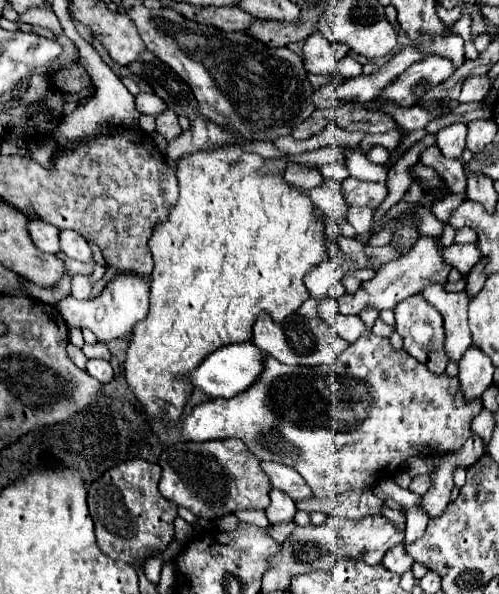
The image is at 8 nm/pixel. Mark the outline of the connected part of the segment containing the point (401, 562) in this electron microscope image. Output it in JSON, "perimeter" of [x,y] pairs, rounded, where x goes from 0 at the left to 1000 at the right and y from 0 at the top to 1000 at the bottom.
{"perimeter":[[[800,916],[800,919],[784,923],[784,926],[772,933],[768,953],[772,953],[776,960],[784,960],[784,963],[792,963],[792,966],[804,970],[804,966],[812,966],[816,960],[824,960],[828,943],[824,943],[824,936],[812,929],[812,919]]]}

